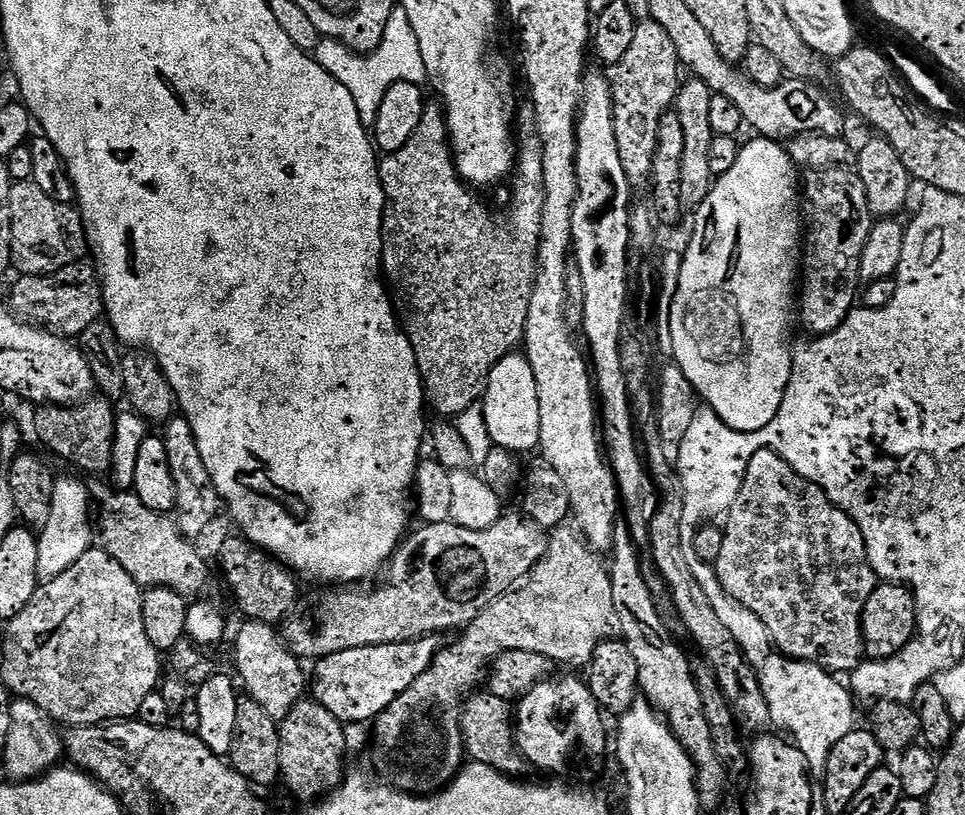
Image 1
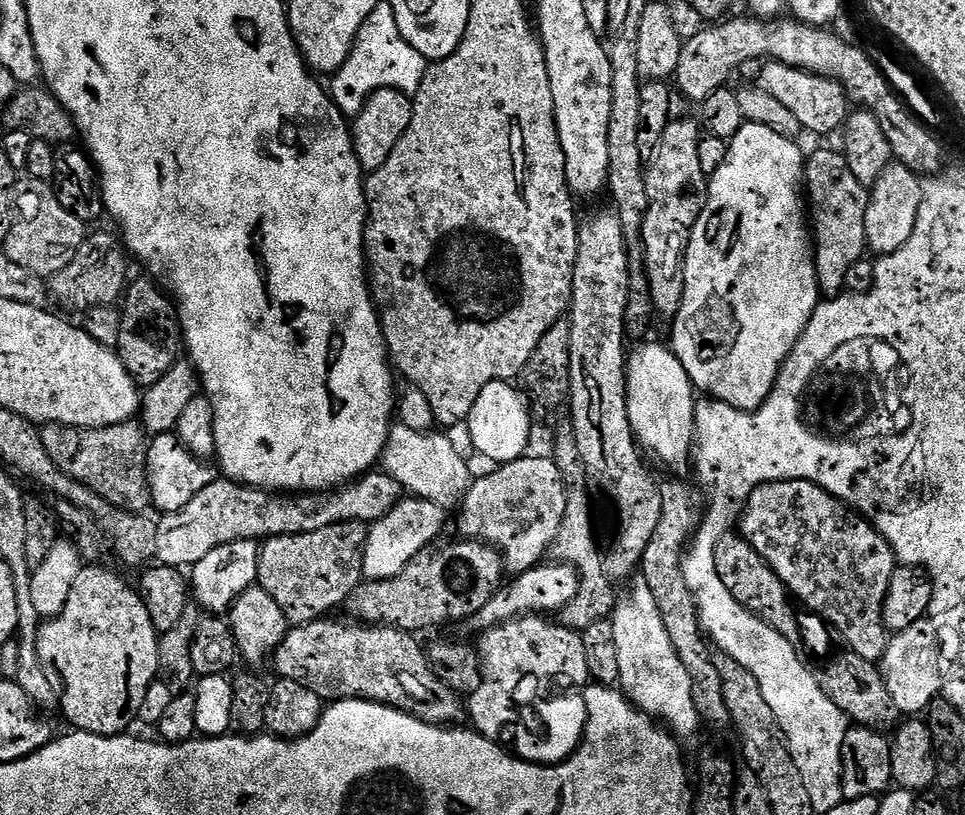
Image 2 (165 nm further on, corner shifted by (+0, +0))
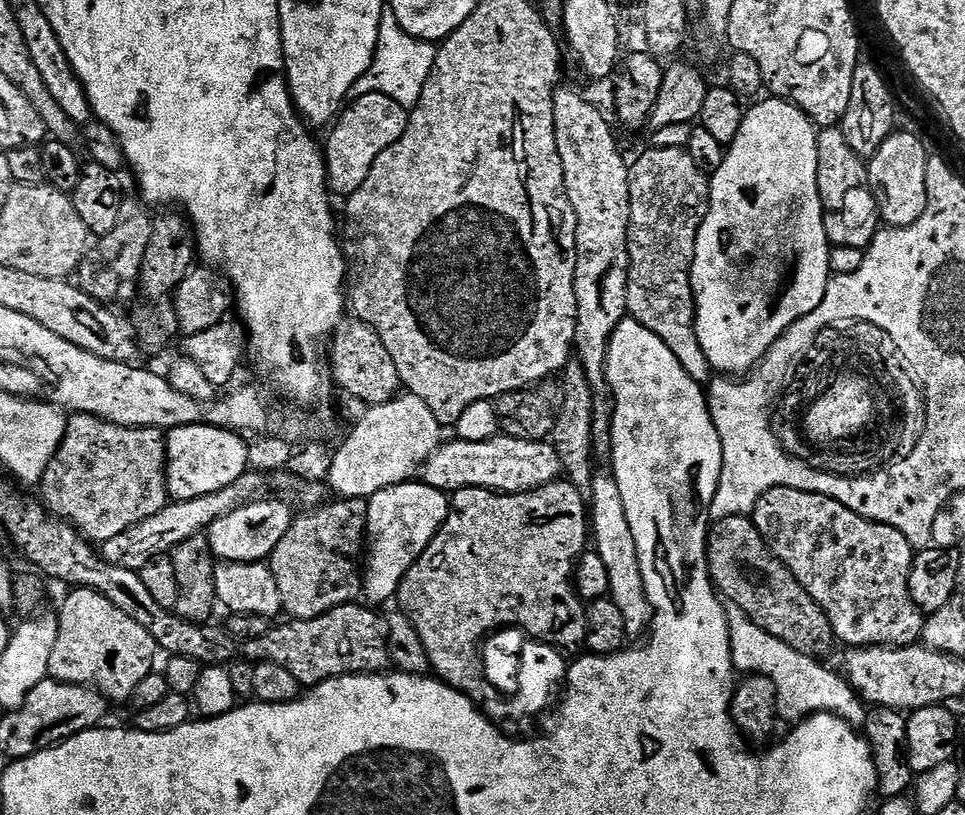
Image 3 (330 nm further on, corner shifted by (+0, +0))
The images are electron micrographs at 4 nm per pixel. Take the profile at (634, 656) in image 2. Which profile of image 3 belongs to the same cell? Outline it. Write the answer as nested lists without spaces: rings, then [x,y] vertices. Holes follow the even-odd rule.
[[[596,474],[592,477],[590,536],[594,541],[594,551],[602,558],[602,563],[606,566],[606,574],[610,576],[608,596],[618,606],[618,610],[622,610],[622,618],[626,620],[629,637],[639,637],[649,627],[652,607],[646,598],[642,570],[638,566],[638,546],[634,546],[634,534],[630,534],[630,522],[626,522],[626,506],[622,506],[622,494],[618,494],[618,482],[610,474],[604,476]]]

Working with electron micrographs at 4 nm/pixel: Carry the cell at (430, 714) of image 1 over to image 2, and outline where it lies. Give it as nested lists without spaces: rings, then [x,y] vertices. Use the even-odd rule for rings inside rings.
[[[564,422],[564,424],[557,426],[556,441],[552,444],[550,456],[556,461],[558,470],[564,479],[564,487],[568,490],[566,514],[563,518],[560,536],[554,545],[554,552],[560,555],[557,557],[561,561],[573,564],[580,575],[578,594],[574,594],[574,600],[564,608],[562,620],[569,628],[583,630],[594,622],[609,619],[613,608],[616,606],[618,596],[617,593],[612,593],[614,584],[608,579],[604,569],[601,549],[596,549],[596,524],[592,521],[592,508],[588,505],[590,485],[582,456],[578,454],[578,442],[571,423]]]

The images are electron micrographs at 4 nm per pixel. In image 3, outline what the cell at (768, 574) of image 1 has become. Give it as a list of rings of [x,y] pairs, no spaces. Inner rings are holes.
[[[775,488],[762,494],[757,500],[756,507],[750,513],[750,519],[756,524],[756,529],[760,531],[764,541],[768,543],[768,549],[788,567],[790,574],[794,574],[794,578],[798,578],[798,582],[806,590],[806,594],[810,594],[810,598],[814,598],[814,602],[818,602],[818,606],[822,606],[826,618],[830,618],[833,637],[839,643],[841,640],[844,646],[853,648],[906,648],[915,645],[921,639],[926,616],[914,606],[908,597],[908,575],[912,569],[914,549],[911,542],[901,532],[894,530],[894,526],[886,526],[862,518],[858,514],[854,514],[854,510],[842,506],[842,502],[834,502],[834,498],[826,498],[822,494],[810,494],[789,488]]]

